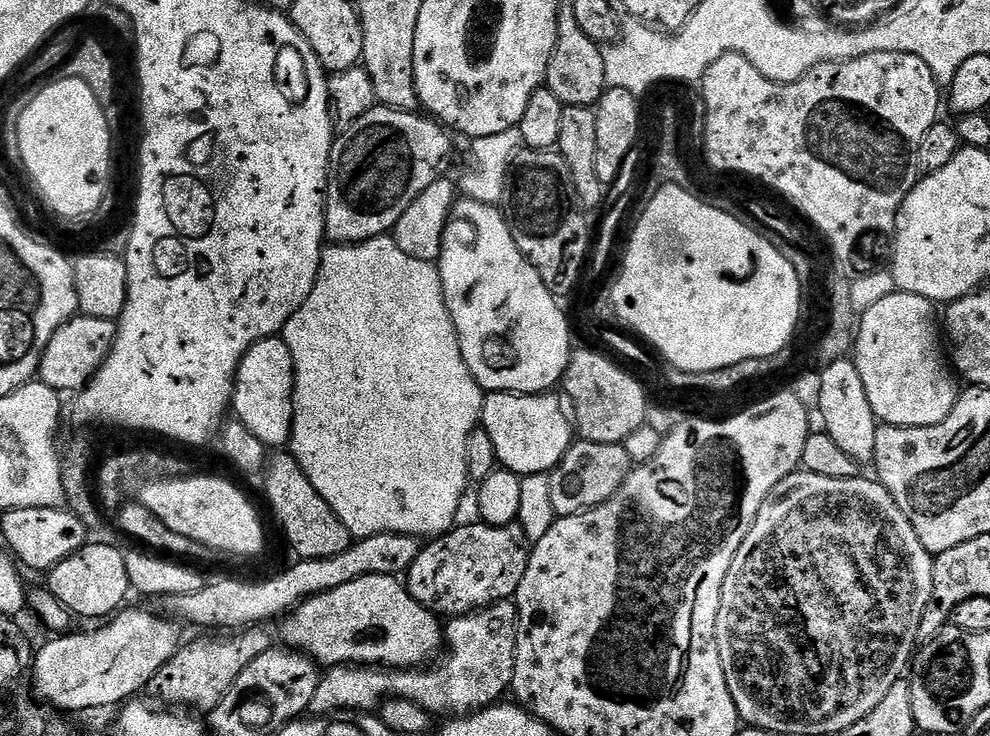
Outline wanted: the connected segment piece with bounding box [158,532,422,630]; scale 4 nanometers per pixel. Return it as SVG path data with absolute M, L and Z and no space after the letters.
M393 532L374 534L365 540L356 540L349 548L342 550L342 554L334 554L334 558L297 559L296 564L269 580L256 580L251 584L248 580L224 576L221 580L209 579L204 588L194 590L194 594L161 596L158 600L159 611L165 617L175 618L185 625L197 624L204 628L200 630L243 630L249 626L260 626L268 622L264 620L283 617L311 596L334 590L334 586L344 586L346 582L354 582L354 578L374 574L399 577L407 573L414 558L418 558L421 547L421 541L414 536Z

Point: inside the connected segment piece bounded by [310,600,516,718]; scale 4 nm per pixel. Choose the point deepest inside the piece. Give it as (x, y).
(479, 666)

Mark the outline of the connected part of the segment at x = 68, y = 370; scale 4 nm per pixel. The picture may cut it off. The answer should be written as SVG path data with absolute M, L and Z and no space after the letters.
M83 314L71 316L66 323L58 326L58 330L54 330L54 336L50 338L50 342L46 342L46 350L40 359L39 383L50 386L55 392L61 394L67 394L67 392L75 394L81 388L85 388L92 379L92 373L103 364L104 357L112 351L112 344L116 341L116 326L117 321L106 318L94 318Z

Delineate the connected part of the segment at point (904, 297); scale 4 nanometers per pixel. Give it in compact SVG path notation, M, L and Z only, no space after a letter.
M897 290L890 294L890 298L882 298L882 302L870 306L870 310L859 317L858 327L854 332L854 363L858 374L862 374L866 398L870 398L870 406L880 424L893 424L903 428L934 426L943 422L950 410L954 410L958 380L946 359L945 349L944 352L940 349L942 332L938 327L938 312L935 310L937 311L933 301L918 294Z

